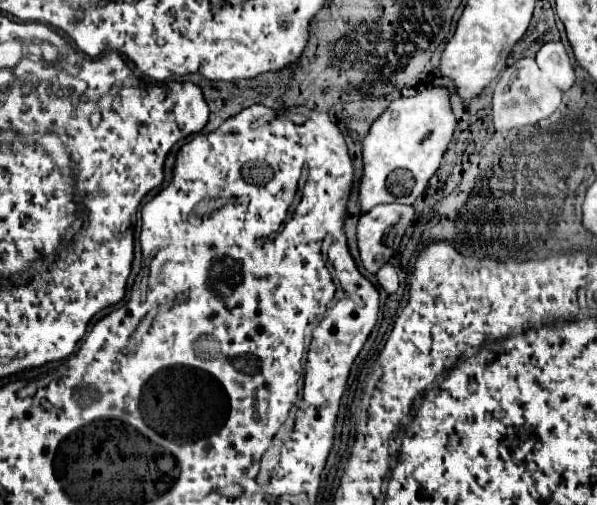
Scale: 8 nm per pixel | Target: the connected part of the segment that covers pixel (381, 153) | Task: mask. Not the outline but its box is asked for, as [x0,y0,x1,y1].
[359,86,457,212]

